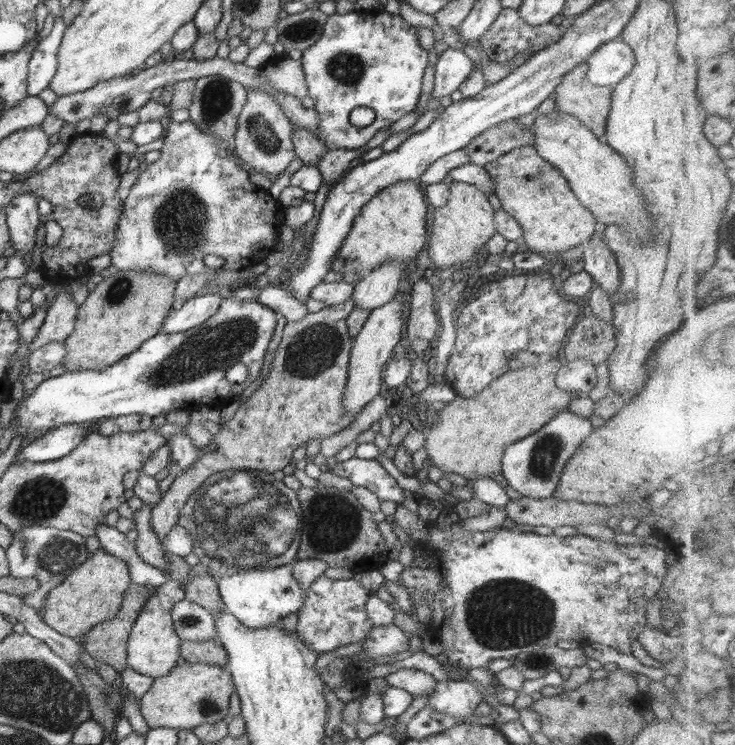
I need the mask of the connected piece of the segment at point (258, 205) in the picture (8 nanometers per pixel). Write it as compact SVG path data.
M169 119L165 122L165 133L160 158L139 175L123 203L114 246L109 252L111 264L119 271L166 273L178 282L186 275L210 271L211 268L204 263L206 254L224 258L226 263L222 268L226 270L242 270L262 263L276 250L282 224L280 217L285 207L268 191L250 182L250 174L232 157L230 142L203 132L192 120L175 122Z

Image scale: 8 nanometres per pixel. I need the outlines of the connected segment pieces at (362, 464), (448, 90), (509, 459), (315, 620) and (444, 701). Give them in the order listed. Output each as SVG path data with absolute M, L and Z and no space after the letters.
M351 458L344 462L337 462L333 473L342 478L348 478L354 485L365 486L377 494L380 501L390 500L402 504L406 494L404 489L398 487L398 482L380 465L377 459L362 460Z
M448 48L439 55L434 74L434 91L431 98L440 99L459 90L460 84L475 70L472 60L462 49Z
M572 410L558 412L546 426L506 447L501 460L501 474L507 484L524 497L538 500L552 497L566 461L574 455L582 441L590 436L593 427L590 419L582 418Z
M325 575L318 577L307 591L305 601L297 612L296 631L300 639L319 654L335 651L346 644L364 641L374 626L368 612L364 610L364 605L374 593L364 588L363 578L356 582L353 579L330 580Z
M450 679L436 683L427 704L438 712L466 719L478 711L482 701L481 692L470 681Z

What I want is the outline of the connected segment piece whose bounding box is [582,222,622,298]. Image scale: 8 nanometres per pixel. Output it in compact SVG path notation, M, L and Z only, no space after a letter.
M598 222L592 238L582 246L584 254L582 261L585 264L584 271L589 272L594 281L613 298L620 285L622 274L616 257L612 255L613 250L606 246L605 229L606 226Z

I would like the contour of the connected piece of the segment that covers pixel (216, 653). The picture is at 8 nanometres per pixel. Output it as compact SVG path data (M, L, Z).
M208 639L206 641L181 641L181 657L188 664L210 664L224 668L228 656L224 646L218 640Z

